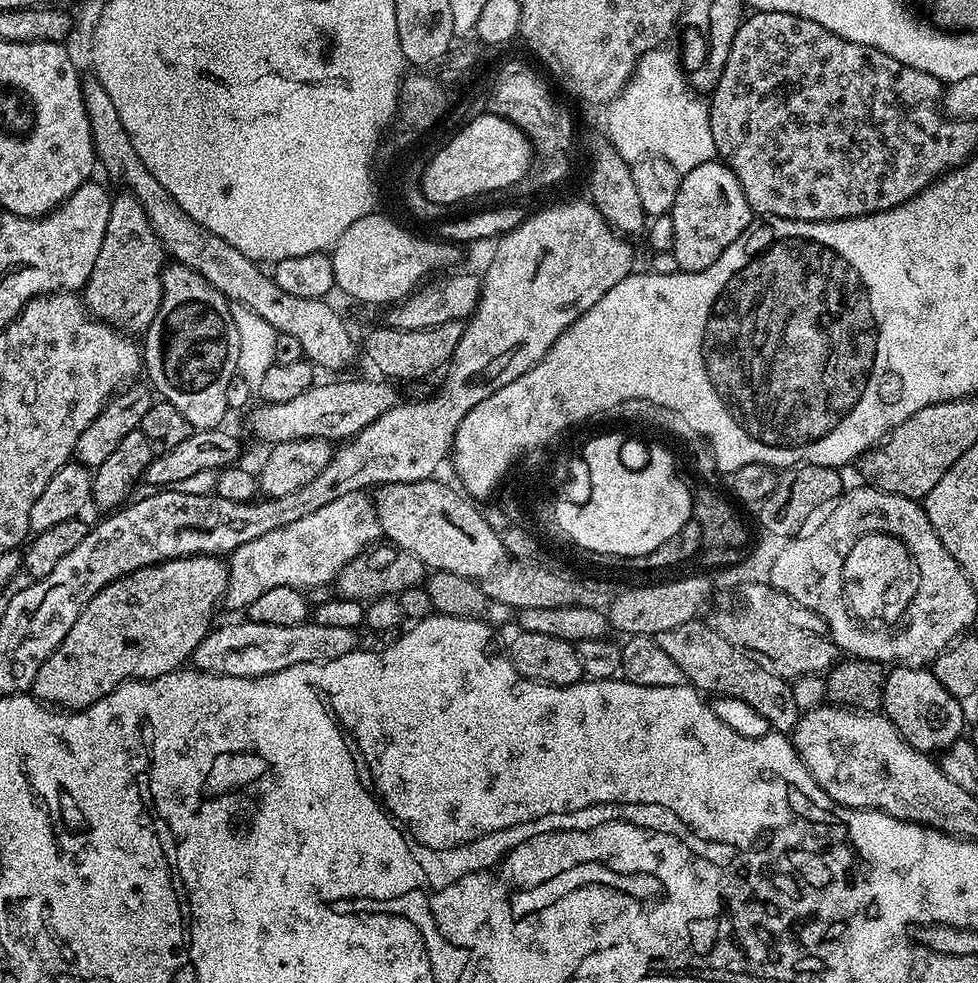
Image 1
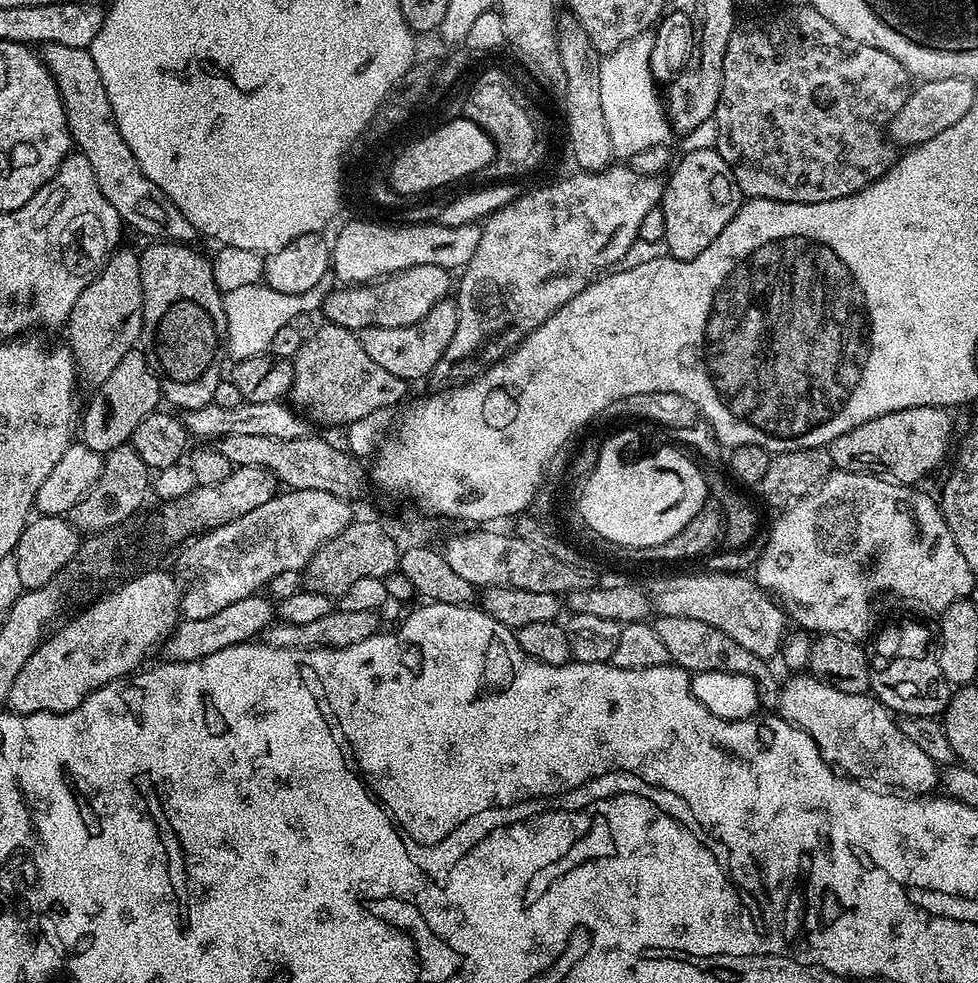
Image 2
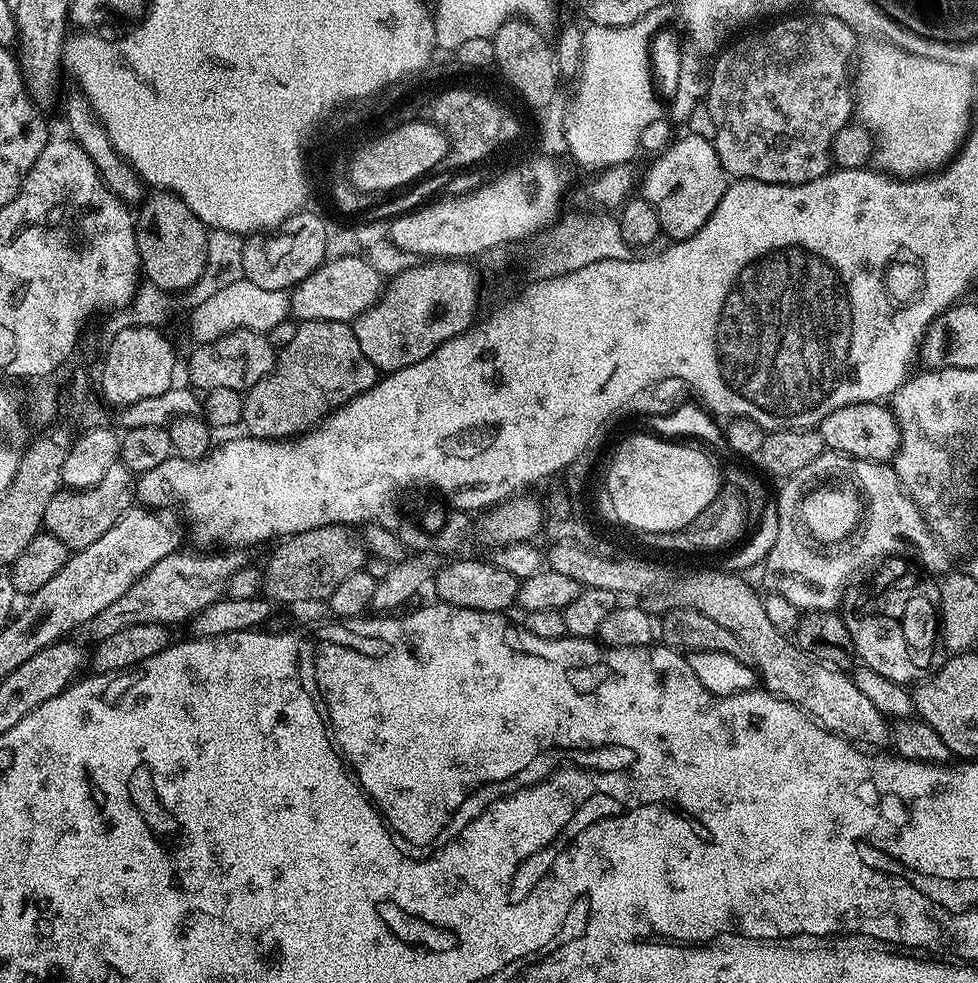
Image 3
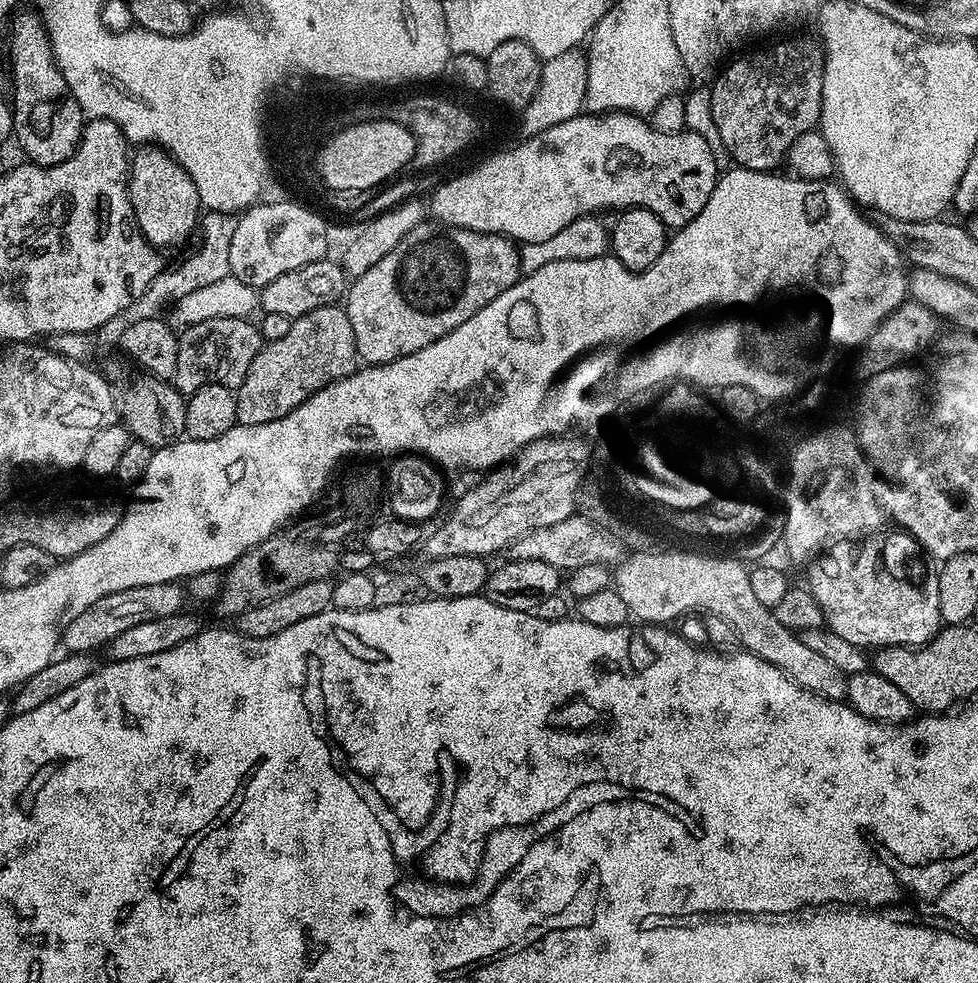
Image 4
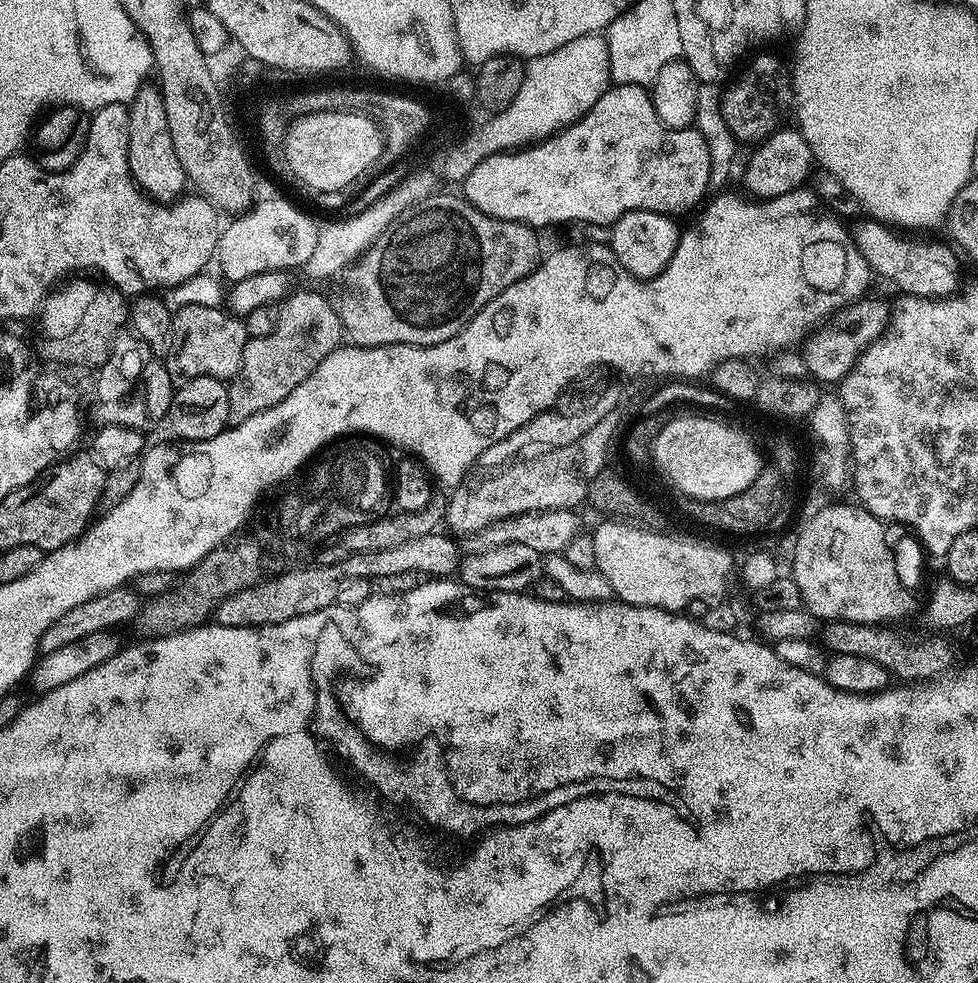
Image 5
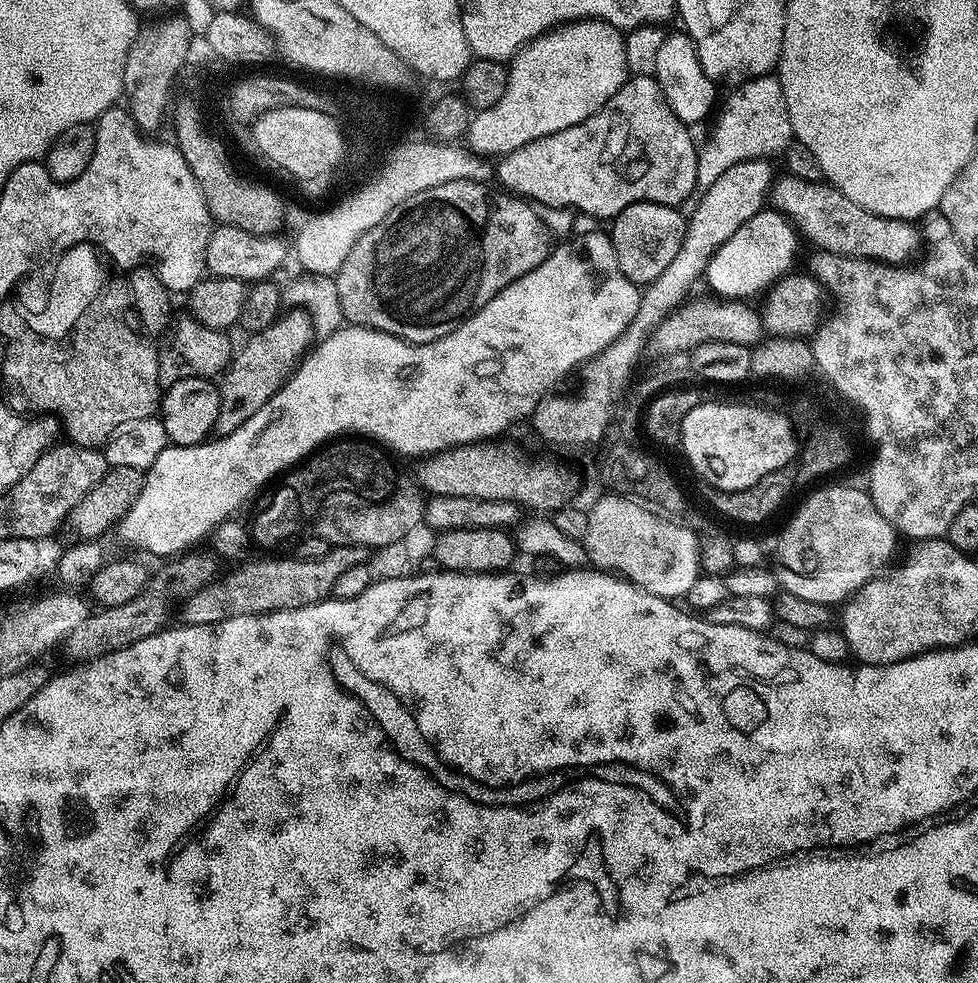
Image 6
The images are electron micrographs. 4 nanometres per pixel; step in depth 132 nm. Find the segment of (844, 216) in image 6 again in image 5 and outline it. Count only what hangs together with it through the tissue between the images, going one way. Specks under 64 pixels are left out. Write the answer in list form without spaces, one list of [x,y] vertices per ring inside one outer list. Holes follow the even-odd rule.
[[[860,218],[855,223],[856,229],[851,229],[850,238],[879,279],[881,276],[897,284],[899,291],[906,296],[943,298],[957,291],[961,257],[951,247],[948,249],[936,240],[911,240],[908,237],[911,235],[901,234],[895,227],[871,218]]]

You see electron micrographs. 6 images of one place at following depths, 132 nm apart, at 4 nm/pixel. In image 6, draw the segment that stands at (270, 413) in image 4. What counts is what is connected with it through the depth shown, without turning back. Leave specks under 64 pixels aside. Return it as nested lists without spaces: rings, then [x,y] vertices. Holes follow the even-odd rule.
[[[291,309],[288,312],[277,317],[275,323],[266,330],[253,333],[242,350],[235,353],[221,377],[218,384],[219,416],[213,428],[216,436],[233,433],[246,419],[253,417],[280,388],[295,361],[309,349],[314,333],[308,313],[303,309]]]

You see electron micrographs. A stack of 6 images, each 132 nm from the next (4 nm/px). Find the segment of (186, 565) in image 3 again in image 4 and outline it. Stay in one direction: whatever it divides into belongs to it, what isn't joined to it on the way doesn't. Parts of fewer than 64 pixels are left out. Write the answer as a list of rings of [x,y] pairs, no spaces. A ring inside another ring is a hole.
[[[179,583],[155,584],[154,586],[134,586],[134,590],[122,590],[118,594],[106,594],[106,598],[98,598],[94,606],[89,606],[66,626],[63,647],[68,652],[91,652],[96,648],[103,649],[114,637],[122,634],[122,630],[130,630],[130,626],[138,626],[138,622],[154,622],[154,618],[166,618],[166,614],[174,614],[185,607],[186,592]]]

